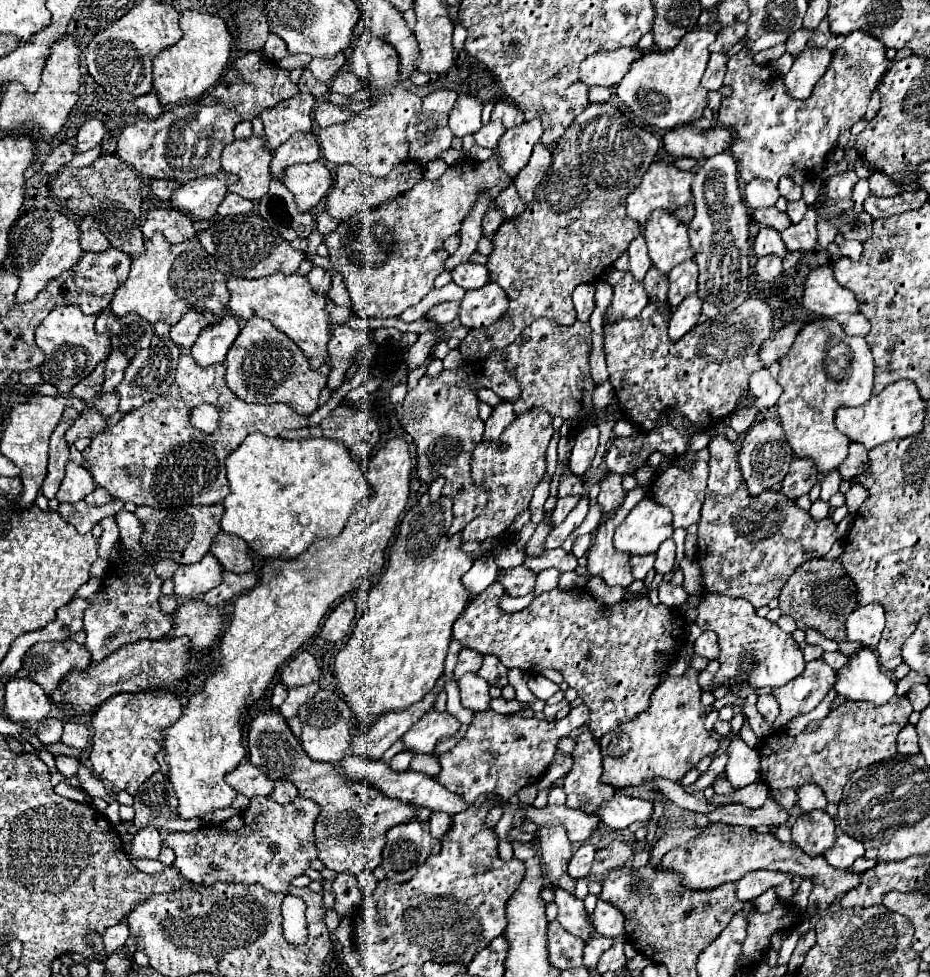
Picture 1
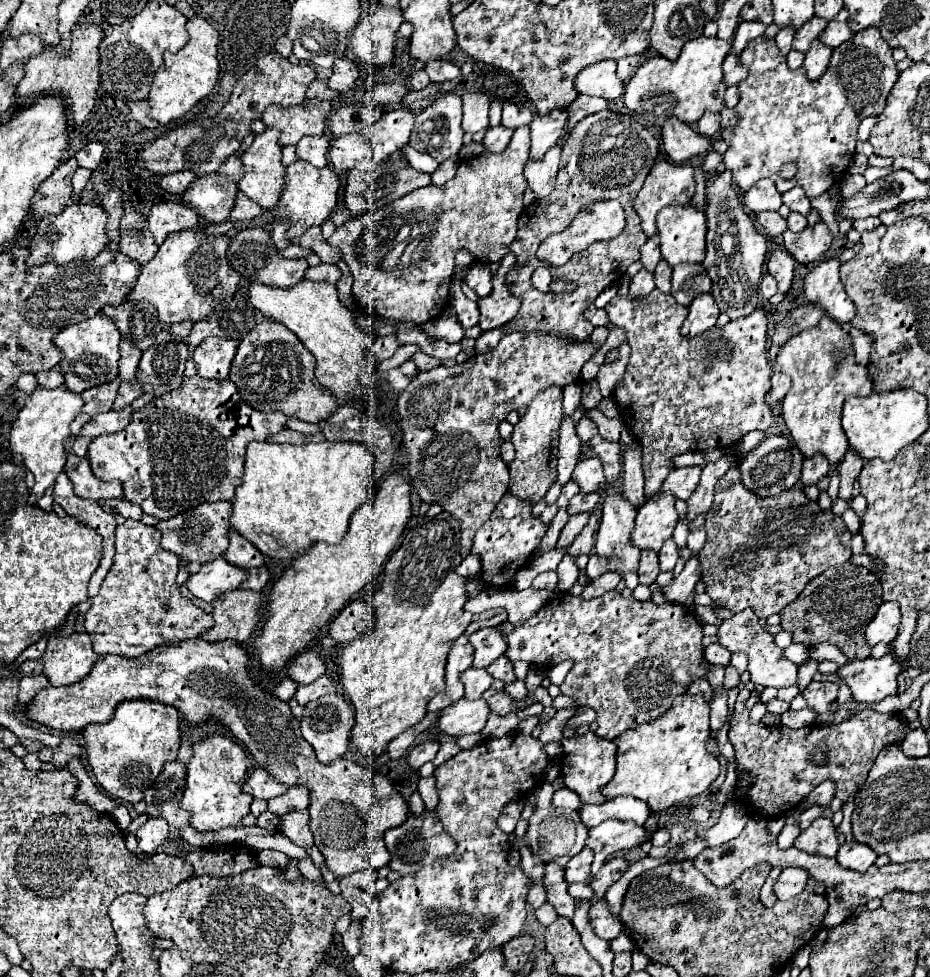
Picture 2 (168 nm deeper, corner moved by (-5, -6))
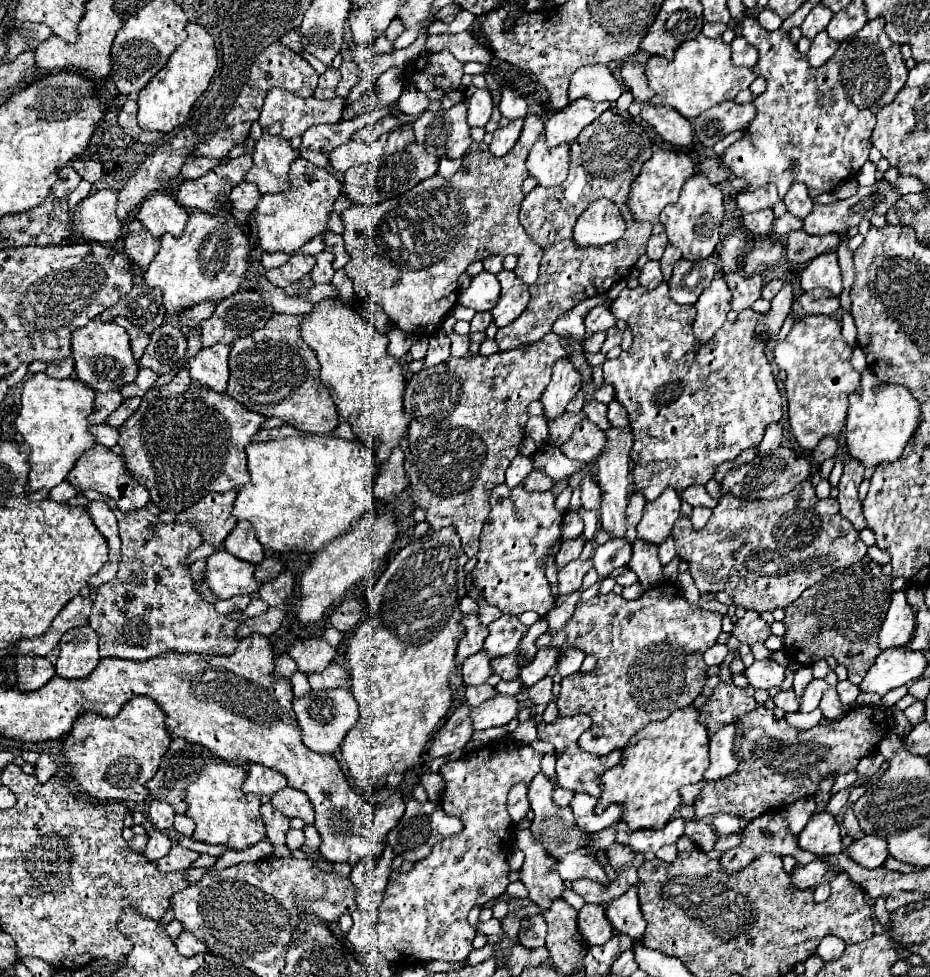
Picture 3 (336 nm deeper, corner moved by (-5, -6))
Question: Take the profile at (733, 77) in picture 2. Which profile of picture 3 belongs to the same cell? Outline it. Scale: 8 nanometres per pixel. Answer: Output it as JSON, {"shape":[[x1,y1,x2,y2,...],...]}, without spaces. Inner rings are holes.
{"shape":[[742,36,740,38,734,38,732,44,730,44,730,48,732,48,732,64,734,66,752,68,756,64,756,60,758,60,756,48,748,46,748,42]]}

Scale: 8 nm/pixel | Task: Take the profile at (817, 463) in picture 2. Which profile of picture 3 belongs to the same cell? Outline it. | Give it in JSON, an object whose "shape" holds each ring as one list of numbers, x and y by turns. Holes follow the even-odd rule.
{"shape":[[824,438,818,446,816,446,816,450,812,452,812,460,820,466,824,460,828,460,828,458,832,458,834,454,836,454,836,450,838,450,838,440,836,438]]}

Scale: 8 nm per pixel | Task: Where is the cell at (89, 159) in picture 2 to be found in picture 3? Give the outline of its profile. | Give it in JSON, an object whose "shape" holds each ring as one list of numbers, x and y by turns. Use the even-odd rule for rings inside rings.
{"shape":[[74,160,72,168,88,182,96,182,102,176,102,164,96,160]]}

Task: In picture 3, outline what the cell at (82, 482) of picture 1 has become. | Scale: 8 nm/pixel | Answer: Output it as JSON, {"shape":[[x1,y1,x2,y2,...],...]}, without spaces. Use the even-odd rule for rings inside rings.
{"shape":[[100,444,80,456,80,460,74,464,74,468,70,470,70,474,68,474,66,480,68,480,80,494,86,492,86,490,96,490,96,492,100,492,100,494,104,494,104,496,114,498,116,504,118,504,118,508,124,510,126,514,144,508,146,502,148,502,148,492,146,492,144,488,140,488,140,484,136,484,136,480,132,480,132,476,128,476,128,470,124,468,122,456,112,454,108,448,104,448,104,446,100,446]]}

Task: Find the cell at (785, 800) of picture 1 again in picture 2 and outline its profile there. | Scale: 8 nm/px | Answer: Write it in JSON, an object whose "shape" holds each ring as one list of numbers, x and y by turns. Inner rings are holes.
{"shape":[[832,780,828,782,822,782,820,786,816,786,810,794,808,794,808,806,830,806,832,798,834,798,834,792,836,792,836,786,832,784]]}

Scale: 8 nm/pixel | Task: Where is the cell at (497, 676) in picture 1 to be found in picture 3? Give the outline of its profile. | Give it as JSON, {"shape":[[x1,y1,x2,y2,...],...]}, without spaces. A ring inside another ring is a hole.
{"shape":[[512,652,508,656,500,656,496,660,492,660,492,670,502,678,502,680,516,680,518,678,518,664,516,664,518,652]]}

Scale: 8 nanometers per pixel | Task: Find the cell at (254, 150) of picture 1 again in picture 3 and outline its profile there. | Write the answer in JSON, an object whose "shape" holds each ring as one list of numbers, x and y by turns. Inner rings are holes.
{"shape":[[264,130,252,152,254,166,248,170,244,180,254,182,262,194,286,192,290,188,288,170,296,158,298,152,292,150,288,140]]}

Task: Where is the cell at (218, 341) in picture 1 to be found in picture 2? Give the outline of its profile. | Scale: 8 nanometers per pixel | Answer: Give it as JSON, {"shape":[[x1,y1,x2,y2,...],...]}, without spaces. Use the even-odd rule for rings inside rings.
{"shape":[[224,338,204,340,200,346,196,346,192,354,196,362,196,372,208,380,226,380,236,348,238,348,236,340]]}

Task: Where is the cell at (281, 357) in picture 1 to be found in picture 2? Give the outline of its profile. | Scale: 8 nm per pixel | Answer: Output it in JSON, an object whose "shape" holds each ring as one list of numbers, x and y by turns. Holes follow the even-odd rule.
{"shape":[[264,320,256,324,256,328,248,332,248,336,238,344,238,352,230,368,230,380,236,384,242,400,254,410,278,410,302,422,318,424,328,420,338,410,338,402,316,380,314,368,314,356,304,348,294,332,276,320]]}

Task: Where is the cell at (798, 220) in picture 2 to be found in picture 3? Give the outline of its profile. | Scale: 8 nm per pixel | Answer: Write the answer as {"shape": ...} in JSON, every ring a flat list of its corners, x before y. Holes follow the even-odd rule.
{"shape":[[786,212,786,214,784,214,782,218,778,218,776,224,774,224,774,232,780,234,780,236,786,236,788,232,800,230,800,228,802,228,802,220,796,218,796,216,792,216,790,212]]}

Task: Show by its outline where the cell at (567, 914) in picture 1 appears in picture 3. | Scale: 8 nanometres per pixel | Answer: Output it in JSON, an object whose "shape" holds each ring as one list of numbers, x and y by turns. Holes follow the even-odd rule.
{"shape":[[516,828,512,832,512,840,514,846,526,854,526,860,520,870,520,880,528,888,530,900,540,908,546,908,554,900,560,900,566,886,558,872,552,870,556,860,550,858,548,852,544,852,542,844,536,844,536,840,532,840,530,830]]}

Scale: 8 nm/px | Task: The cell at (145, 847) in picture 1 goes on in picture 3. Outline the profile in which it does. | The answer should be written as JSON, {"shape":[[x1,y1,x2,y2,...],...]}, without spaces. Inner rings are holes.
{"shape":[[152,800,150,802,150,808,148,808,148,816,150,816,150,822,156,830,168,830,172,828,172,822,174,822,174,810,168,802,164,800]]}

